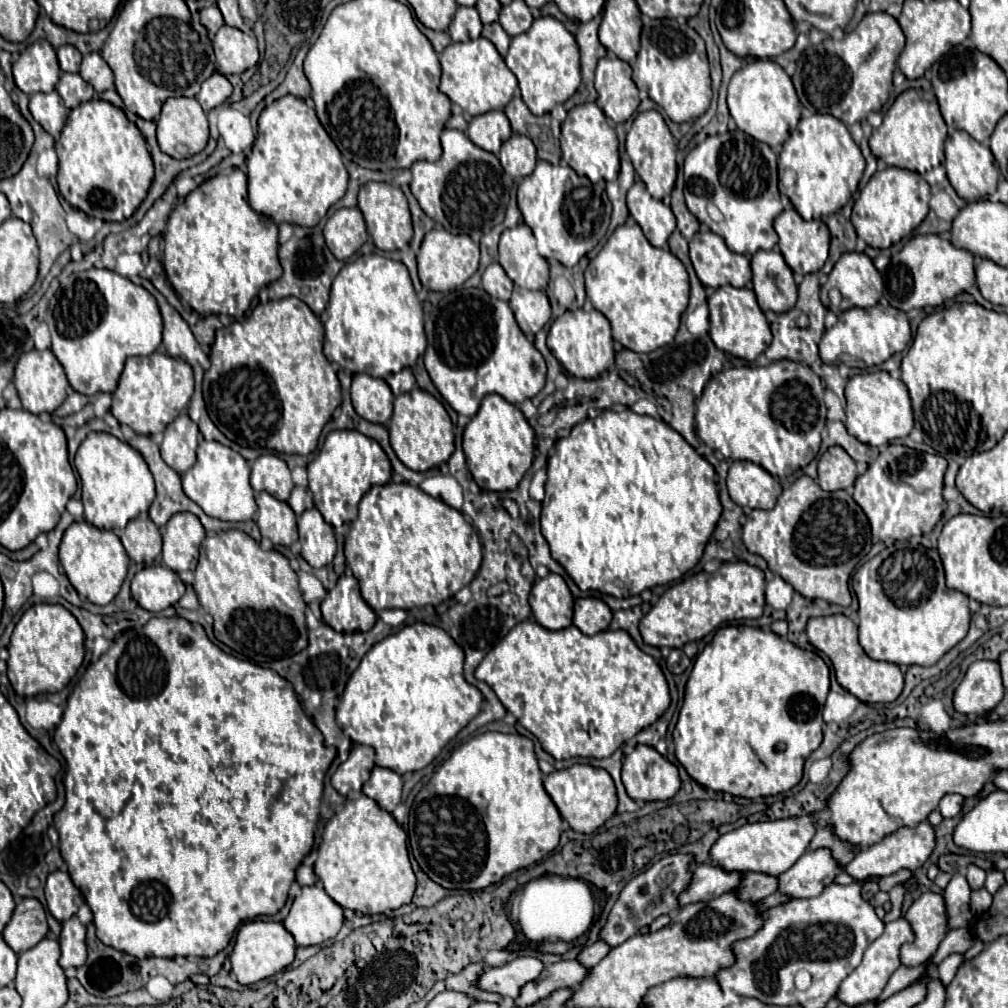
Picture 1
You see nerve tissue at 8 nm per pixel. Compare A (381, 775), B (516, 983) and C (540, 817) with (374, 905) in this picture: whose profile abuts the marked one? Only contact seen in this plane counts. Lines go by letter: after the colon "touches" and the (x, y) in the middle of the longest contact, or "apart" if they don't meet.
A: touches (376, 803)
B: apart
C: touches (407, 840)

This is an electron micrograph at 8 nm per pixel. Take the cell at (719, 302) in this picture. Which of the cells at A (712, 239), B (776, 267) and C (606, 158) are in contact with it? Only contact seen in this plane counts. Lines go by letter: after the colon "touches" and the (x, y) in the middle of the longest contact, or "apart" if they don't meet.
A: touches (732, 286)
B: touches (756, 298)
C: apart

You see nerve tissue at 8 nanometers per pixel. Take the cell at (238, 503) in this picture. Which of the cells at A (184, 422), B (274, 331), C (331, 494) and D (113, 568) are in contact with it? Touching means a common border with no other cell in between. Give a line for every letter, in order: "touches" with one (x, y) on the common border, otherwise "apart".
A: touches (195, 457)
B: touches (242, 456)
C: apart
D: apart

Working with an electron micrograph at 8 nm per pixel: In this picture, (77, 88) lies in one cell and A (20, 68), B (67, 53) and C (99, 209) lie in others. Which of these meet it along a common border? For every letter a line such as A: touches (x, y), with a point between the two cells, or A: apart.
A: touches (58, 80)
B: touches (70, 72)
C: touches (83, 102)

